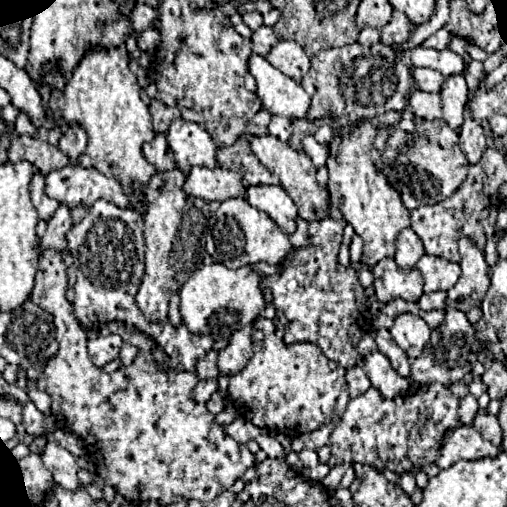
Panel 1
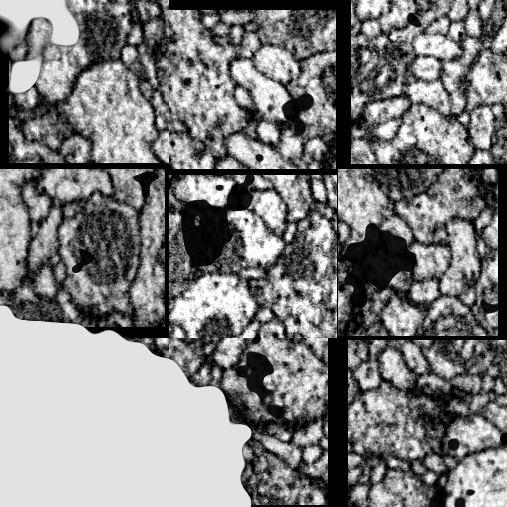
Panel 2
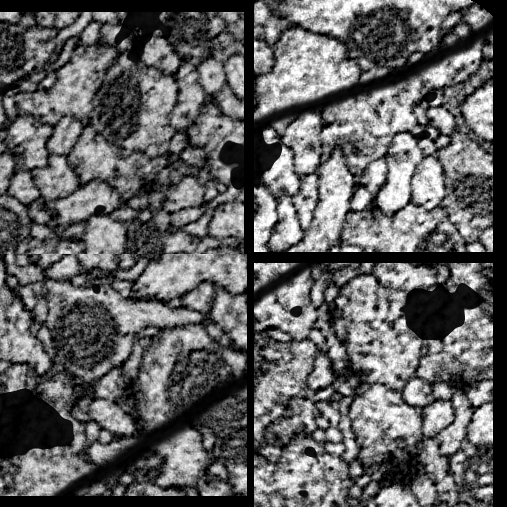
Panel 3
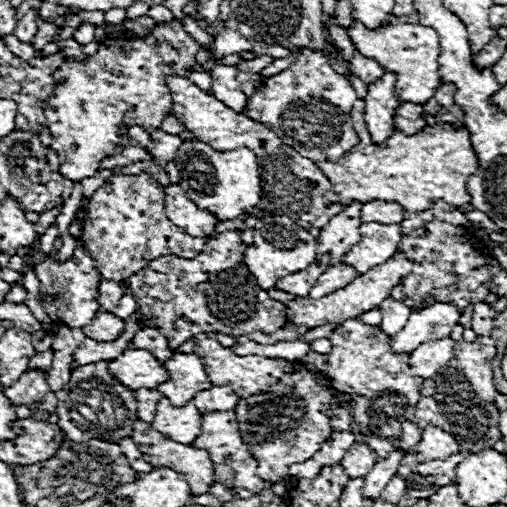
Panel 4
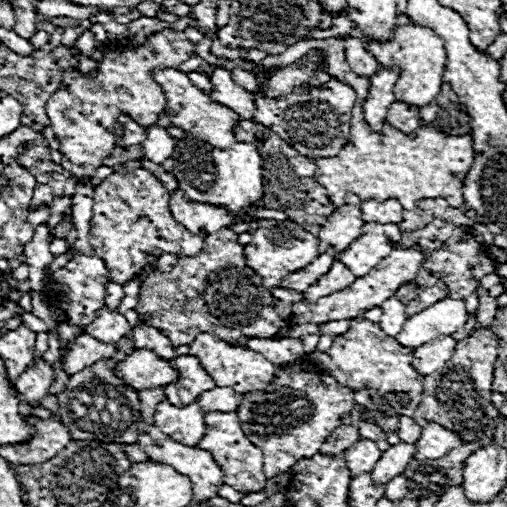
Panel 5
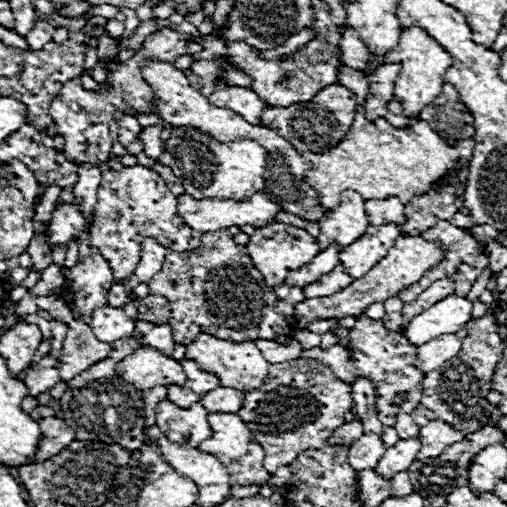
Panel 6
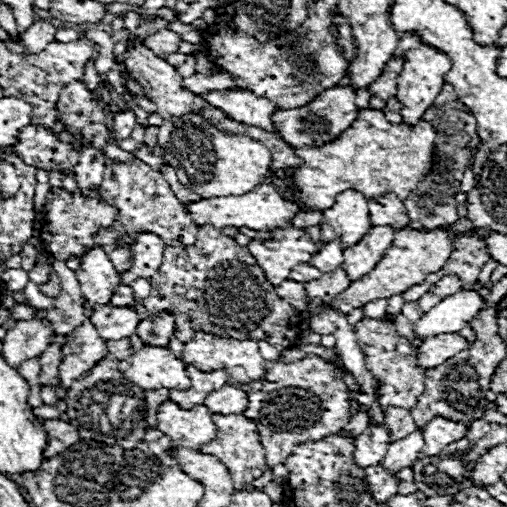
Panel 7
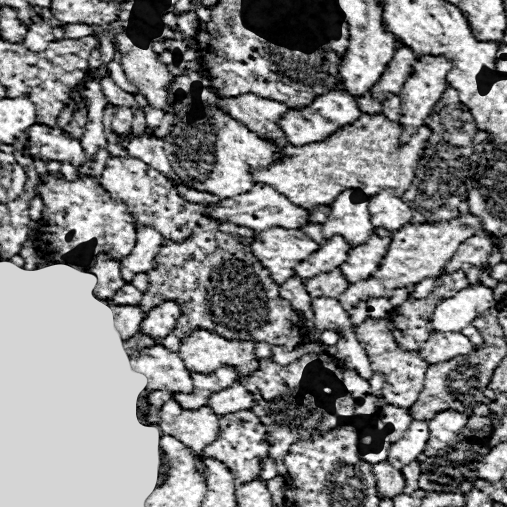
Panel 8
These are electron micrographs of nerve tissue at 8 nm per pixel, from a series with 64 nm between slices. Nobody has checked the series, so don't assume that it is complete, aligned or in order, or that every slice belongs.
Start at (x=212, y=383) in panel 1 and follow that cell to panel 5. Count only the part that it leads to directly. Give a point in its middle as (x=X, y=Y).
(x=133, y=135)

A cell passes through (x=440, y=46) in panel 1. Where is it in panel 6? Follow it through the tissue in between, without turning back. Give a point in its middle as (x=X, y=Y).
(x=401, y=487)

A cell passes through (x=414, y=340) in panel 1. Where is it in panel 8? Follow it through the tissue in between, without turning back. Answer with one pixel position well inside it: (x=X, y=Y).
(x=157, y=369)

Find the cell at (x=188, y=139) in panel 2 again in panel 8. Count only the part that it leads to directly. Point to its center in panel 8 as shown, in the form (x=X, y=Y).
(x=363, y=261)

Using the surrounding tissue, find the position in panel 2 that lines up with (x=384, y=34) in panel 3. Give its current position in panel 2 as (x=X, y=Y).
(x=100, y=30)

